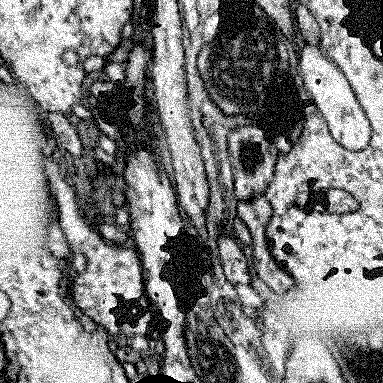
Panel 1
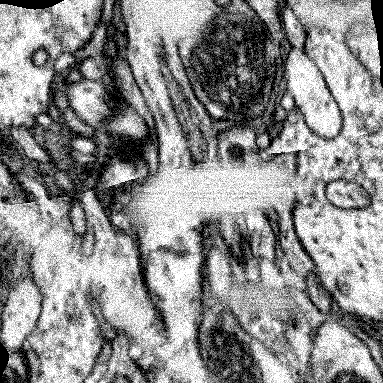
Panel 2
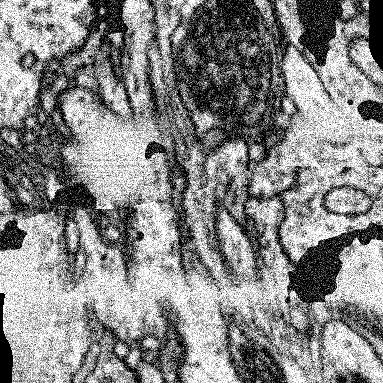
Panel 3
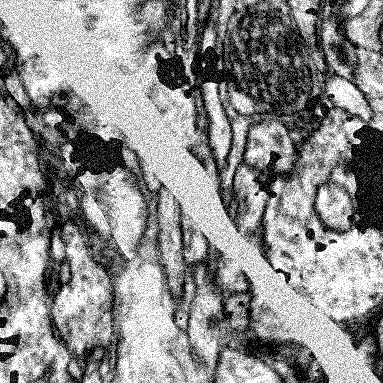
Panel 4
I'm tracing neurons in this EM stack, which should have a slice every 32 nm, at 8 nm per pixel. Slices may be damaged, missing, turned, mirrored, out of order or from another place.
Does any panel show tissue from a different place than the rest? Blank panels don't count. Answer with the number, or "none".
none

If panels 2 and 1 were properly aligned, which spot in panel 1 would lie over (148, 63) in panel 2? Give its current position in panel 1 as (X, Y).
(169, 75)

